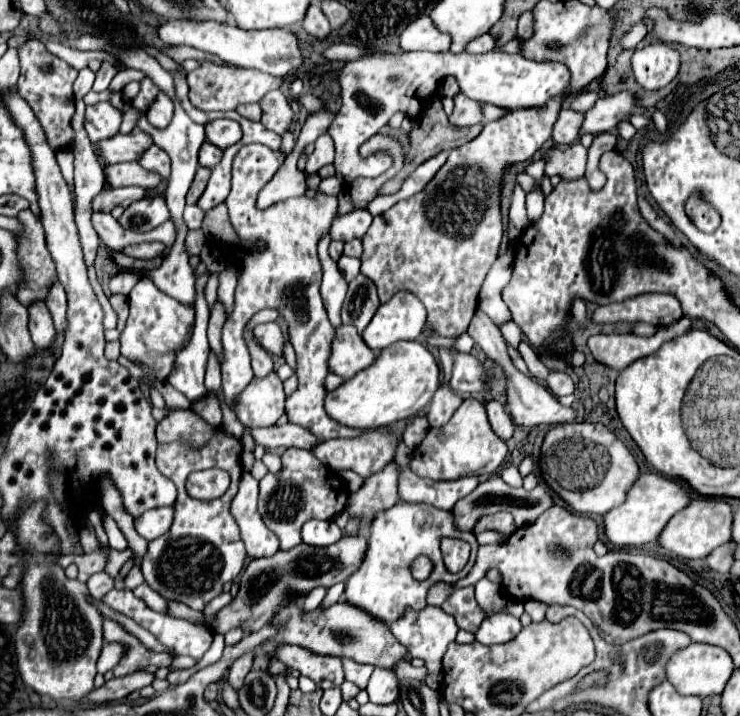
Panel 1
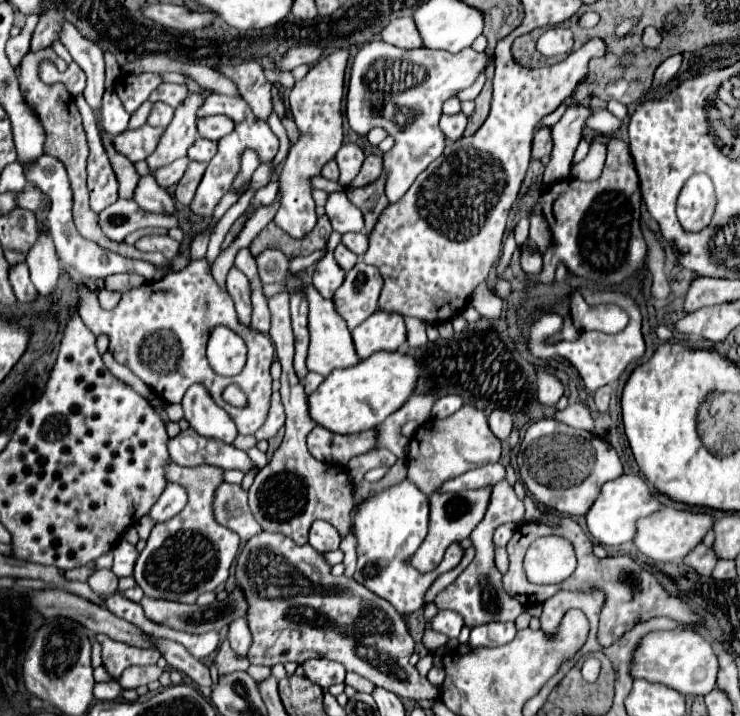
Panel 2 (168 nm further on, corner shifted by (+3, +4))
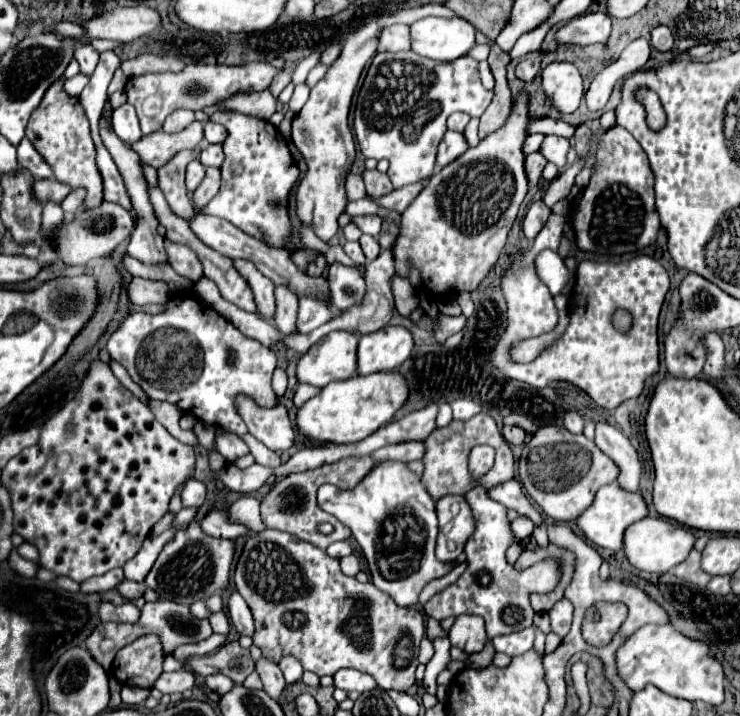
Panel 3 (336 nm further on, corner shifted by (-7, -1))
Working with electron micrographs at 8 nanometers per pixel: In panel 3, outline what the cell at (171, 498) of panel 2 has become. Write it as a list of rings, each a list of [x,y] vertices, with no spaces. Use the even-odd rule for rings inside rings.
[[[190,478],[182,492],[182,502],[184,506],[202,506],[206,500],[206,494],[208,494],[208,486],[196,478]]]

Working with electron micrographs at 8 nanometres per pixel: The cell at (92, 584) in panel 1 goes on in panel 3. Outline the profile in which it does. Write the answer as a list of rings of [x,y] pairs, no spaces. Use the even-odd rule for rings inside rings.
[[[126,580],[126,582],[122,582],[116,590],[118,590],[126,600],[134,600],[134,598],[142,598],[142,596],[144,596],[146,584],[144,584],[144,582],[132,582],[132,580]]]

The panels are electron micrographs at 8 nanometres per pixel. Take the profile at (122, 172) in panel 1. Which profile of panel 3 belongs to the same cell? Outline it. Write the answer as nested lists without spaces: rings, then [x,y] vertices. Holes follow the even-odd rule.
[[[194,160],[188,168],[186,168],[185,173],[185,185],[189,193],[194,192],[198,188],[198,184],[204,180],[204,174],[206,174],[206,168]]]

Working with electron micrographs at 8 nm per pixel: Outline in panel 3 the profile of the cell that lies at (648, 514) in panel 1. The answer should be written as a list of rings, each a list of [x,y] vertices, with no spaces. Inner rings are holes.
[[[612,482],[612,484],[602,486],[602,488],[598,490],[592,506],[586,508],[586,510],[580,514],[580,518],[576,520],[576,526],[584,532],[584,536],[586,536],[592,544],[616,552],[616,550],[622,550],[624,530],[626,530],[630,524],[642,520],[644,516],[648,516],[648,508],[646,508],[646,502],[644,502],[642,494],[626,492],[626,490],[622,490],[616,482]]]

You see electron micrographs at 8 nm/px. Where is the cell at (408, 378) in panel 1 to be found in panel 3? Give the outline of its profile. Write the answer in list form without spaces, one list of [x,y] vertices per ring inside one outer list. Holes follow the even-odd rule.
[[[376,372],[368,376],[352,376],[348,380],[332,382],[310,398],[296,412],[298,432],[318,444],[352,444],[374,434],[380,426],[388,424],[390,418],[402,408],[408,398],[406,380],[400,374]]]

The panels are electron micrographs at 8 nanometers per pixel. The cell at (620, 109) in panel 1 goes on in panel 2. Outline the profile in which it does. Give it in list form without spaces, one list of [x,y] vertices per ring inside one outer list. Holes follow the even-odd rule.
[[[584,103],[568,105],[564,117],[552,127],[552,159],[544,171],[544,183],[562,181],[570,175],[574,151],[584,135],[586,121],[592,117],[592,109]]]

